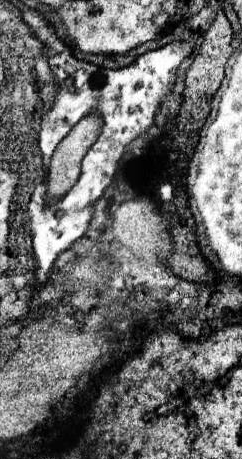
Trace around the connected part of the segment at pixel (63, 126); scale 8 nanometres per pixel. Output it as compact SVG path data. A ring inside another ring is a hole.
M61 41L61 53L57 53L55 49L49 49L49 61L51 61L55 81L59 83L59 93L53 103L53 109L47 111L47 115L43 115L43 121L41 121L39 147L43 153L43 161L51 159L57 143L87 113L95 111L103 115L105 125L103 125L103 133L99 135L99 139L95 141L95 145L89 149L89 153L83 159L81 177L77 185L71 187L71 191L53 205L53 225L31 227L39 287L47 283L57 255L69 249L77 239L85 235L93 215L93 205L103 195L105 187L113 181L125 147L133 139L143 135L155 123L155 115L163 99L171 93L175 85L179 65L193 53L193 49L195 49L195 41L173 41L161 49L147 51L145 55L141 55L129 67L123 67L123 69L105 69L87 61L75 59L71 55L71 49L63 41Z

